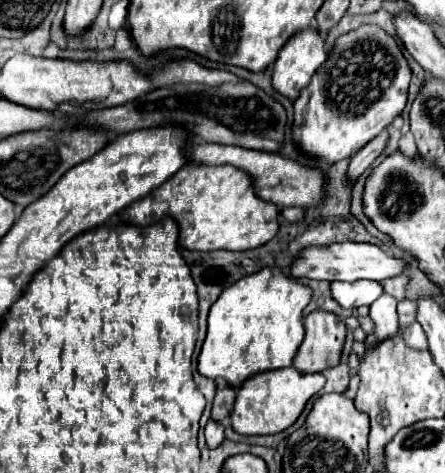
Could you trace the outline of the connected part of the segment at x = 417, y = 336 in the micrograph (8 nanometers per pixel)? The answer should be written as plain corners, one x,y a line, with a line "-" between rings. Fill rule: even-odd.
410,324
404,332
406,336
406,342
412,346
412,348
418,348
418,350
426,350
428,348
428,340
426,340
426,334
422,332
422,326
420,324

